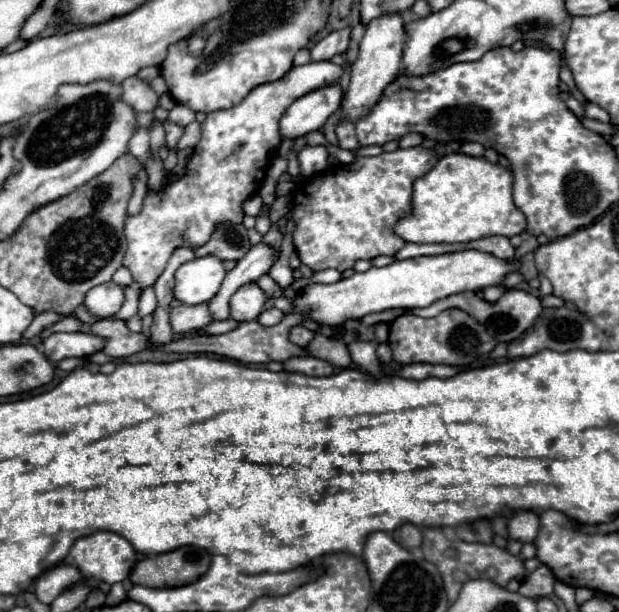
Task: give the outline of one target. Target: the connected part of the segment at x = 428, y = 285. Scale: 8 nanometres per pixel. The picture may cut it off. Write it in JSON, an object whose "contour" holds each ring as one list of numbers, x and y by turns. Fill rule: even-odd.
{"contour":[[460,251,438,257,414,257,394,261,388,267,372,267,366,273,354,273,348,279,340,279,330,285,306,285,296,297,298,311,312,311,312,319,318,325,342,325,346,319,360,319,368,313,386,309,414,309,428,307,438,299,446,299,456,293,482,291,504,281,512,271,520,269,520,261,504,261,484,251]]}

